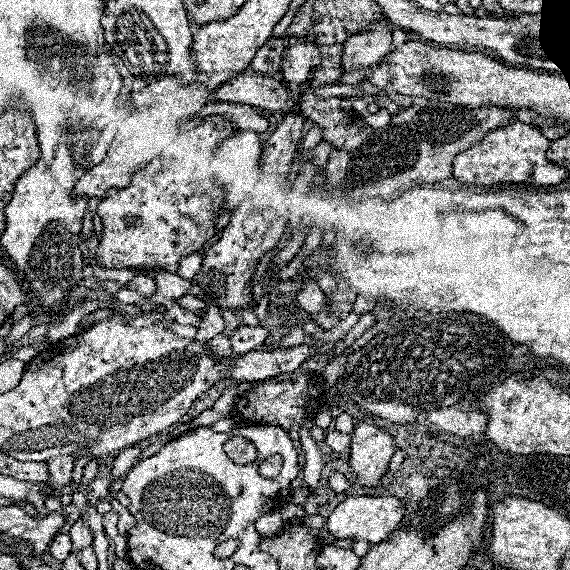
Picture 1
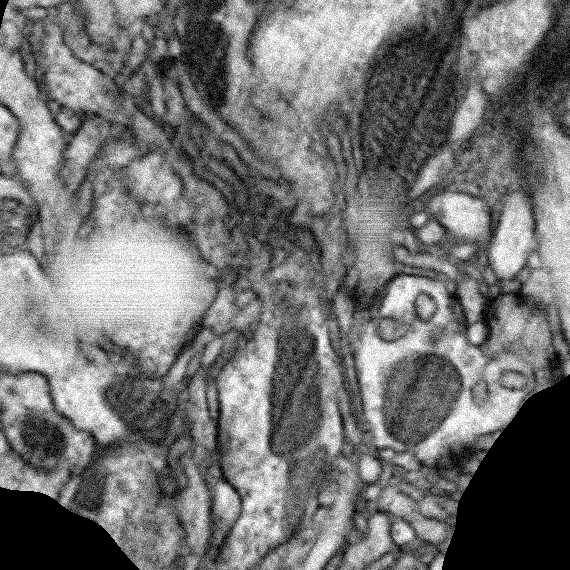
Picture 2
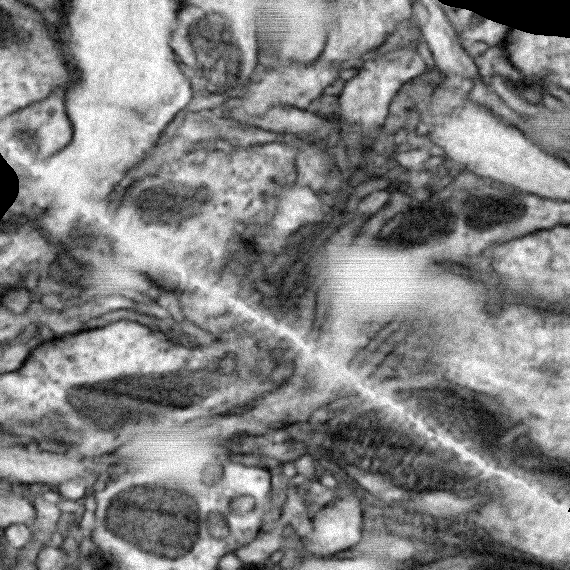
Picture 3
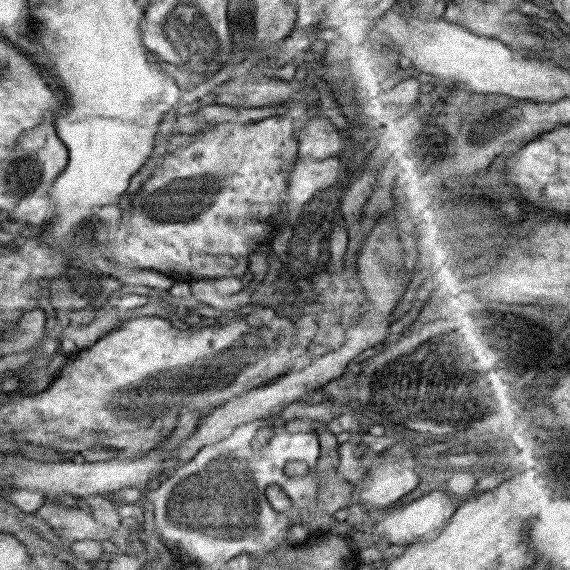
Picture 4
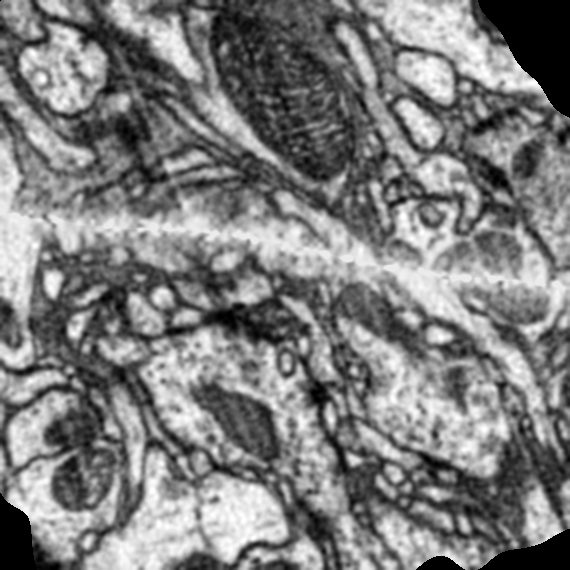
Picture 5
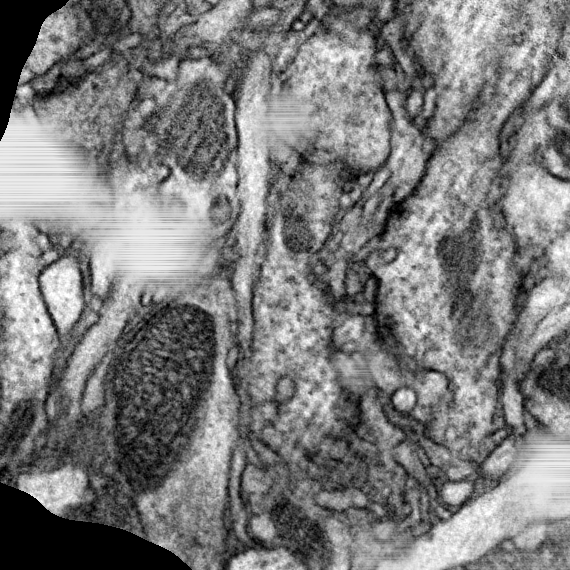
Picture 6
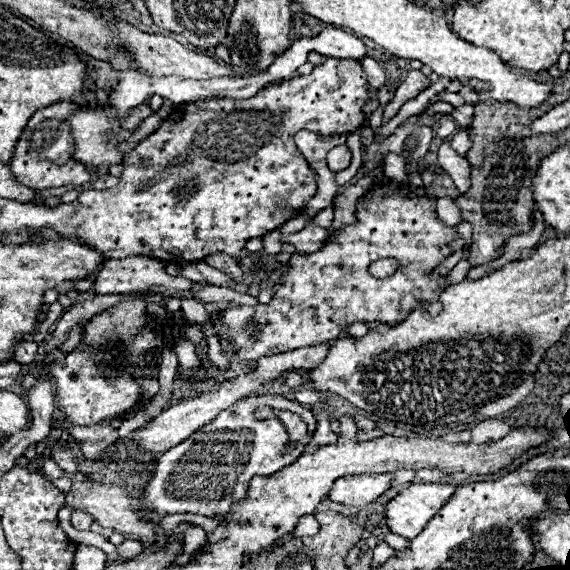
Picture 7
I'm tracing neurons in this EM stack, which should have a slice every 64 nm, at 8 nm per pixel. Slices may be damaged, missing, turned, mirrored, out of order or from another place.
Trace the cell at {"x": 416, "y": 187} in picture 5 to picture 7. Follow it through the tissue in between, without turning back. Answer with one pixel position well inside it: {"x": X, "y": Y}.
{"x": 323, "y": 436}

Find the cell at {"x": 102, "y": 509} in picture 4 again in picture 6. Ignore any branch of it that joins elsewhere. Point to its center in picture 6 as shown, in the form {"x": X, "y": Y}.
{"x": 266, "y": 17}

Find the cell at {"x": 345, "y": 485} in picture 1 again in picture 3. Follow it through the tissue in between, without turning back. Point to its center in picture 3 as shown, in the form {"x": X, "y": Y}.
{"x": 294, "y": 514}

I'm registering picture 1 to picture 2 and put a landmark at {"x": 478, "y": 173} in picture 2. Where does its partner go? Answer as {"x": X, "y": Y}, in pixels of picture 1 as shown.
{"x": 413, "y": 456}

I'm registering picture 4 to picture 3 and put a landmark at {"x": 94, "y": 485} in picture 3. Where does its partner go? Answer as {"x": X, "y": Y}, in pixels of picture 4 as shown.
{"x": 148, "y": 484}

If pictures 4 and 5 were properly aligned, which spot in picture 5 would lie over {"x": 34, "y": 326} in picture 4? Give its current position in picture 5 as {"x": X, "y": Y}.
{"x": 419, "y": 512}

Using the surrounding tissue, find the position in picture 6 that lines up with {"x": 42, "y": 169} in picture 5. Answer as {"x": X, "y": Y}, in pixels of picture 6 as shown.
{"x": 362, "y": 548}

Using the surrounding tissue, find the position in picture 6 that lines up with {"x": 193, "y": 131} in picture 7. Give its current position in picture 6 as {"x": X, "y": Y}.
{"x": 500, "y": 289}

